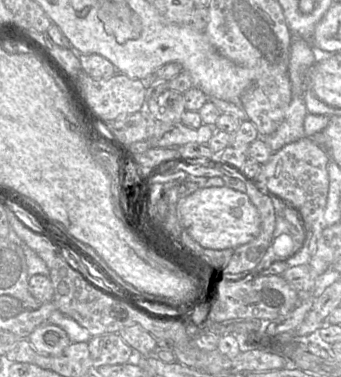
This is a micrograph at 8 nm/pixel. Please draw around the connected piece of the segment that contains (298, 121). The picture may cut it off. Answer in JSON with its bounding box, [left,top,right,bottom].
[260,95,307,153]

